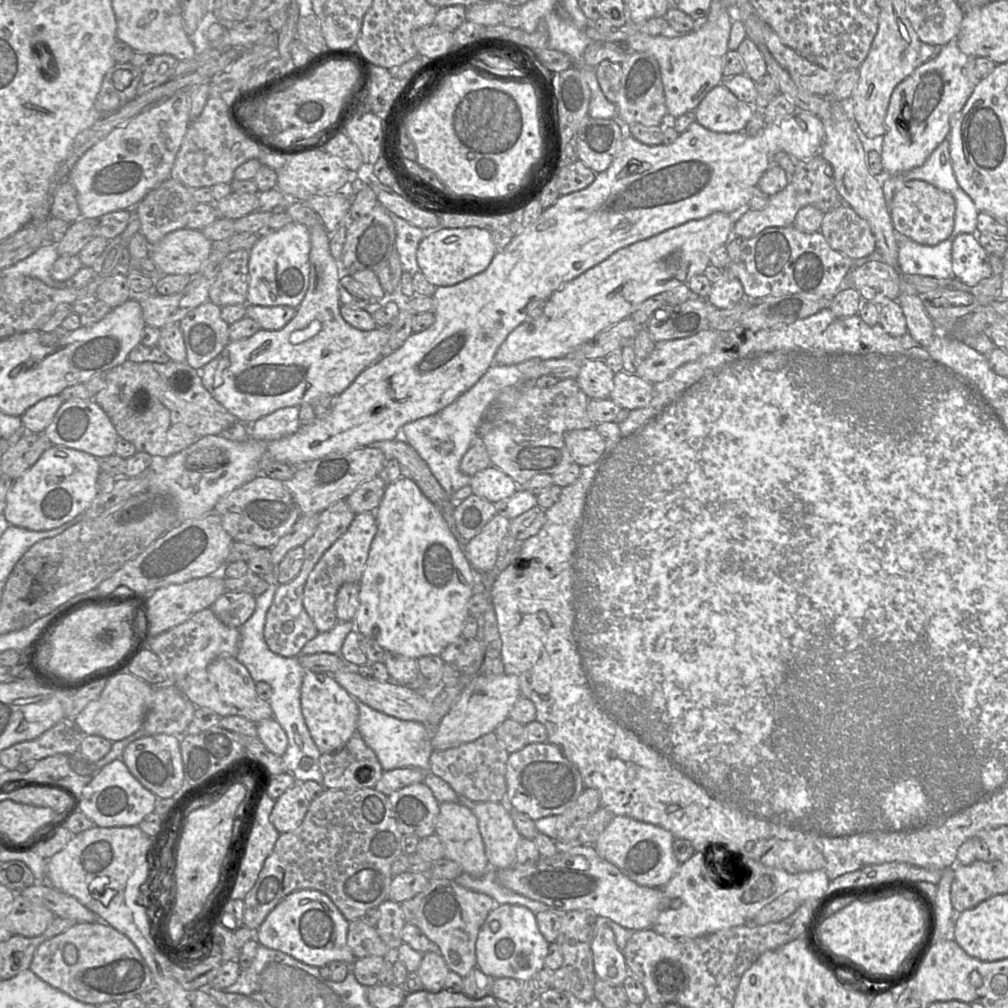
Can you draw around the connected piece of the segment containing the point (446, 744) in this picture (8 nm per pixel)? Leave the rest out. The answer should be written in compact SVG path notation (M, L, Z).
M482 673L475 675L468 680L449 712L433 732L431 741L433 750L457 747L494 732L509 718L511 709L521 695L520 683L516 675L506 673L498 676L486 676Z

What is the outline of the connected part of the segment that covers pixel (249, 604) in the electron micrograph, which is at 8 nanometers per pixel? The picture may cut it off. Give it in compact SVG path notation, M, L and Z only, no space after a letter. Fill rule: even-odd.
M226 590L209 608L225 625L239 628L253 614L255 604L254 595Z

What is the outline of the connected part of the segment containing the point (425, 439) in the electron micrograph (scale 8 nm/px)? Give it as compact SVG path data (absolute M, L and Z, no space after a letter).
M533 358L509 366L492 364L475 385L453 403L433 415L409 422L401 428L401 437L428 464L431 472L449 497L470 484L472 476L460 470L460 462L470 446L479 438L479 427L485 419L490 405L504 388L516 386L523 382L534 382L541 377L538 376L541 361L543 360Z

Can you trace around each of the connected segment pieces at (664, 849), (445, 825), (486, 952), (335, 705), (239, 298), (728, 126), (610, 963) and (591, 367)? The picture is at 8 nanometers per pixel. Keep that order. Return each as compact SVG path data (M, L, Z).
M617 815L594 844L598 854L641 886L663 888L677 873L680 863L673 852L675 837L664 828L629 816Z
M459 802L440 803L435 834L438 835L442 843L444 858L455 861L463 872L475 877L481 877L491 868L485 854L485 846L479 830L478 819L466 806Z
M496 904L484 921L476 940L476 967L493 978L508 977L525 982L533 979L544 968L549 945L538 928L536 914L530 909L521 905Z
M305 669L300 701L305 723L321 754L332 753L341 749L357 730L358 703L337 683L333 674Z
M239 249L226 255L210 288L209 301L219 307L246 304L249 251Z
M725 85L712 88L695 111L695 121L713 132L743 132L752 118L753 105L739 100Z
M597 917L591 950L597 978L610 985L622 985L630 971L624 953L617 947L614 933L604 918Z
M589 359L582 363L576 380L589 399L609 399L614 388L615 373L604 359Z

